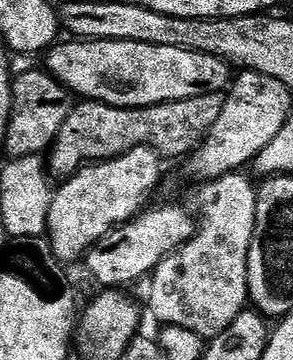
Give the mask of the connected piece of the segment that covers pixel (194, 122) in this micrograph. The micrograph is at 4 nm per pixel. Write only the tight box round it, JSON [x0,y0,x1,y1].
[46,93,226,181]

